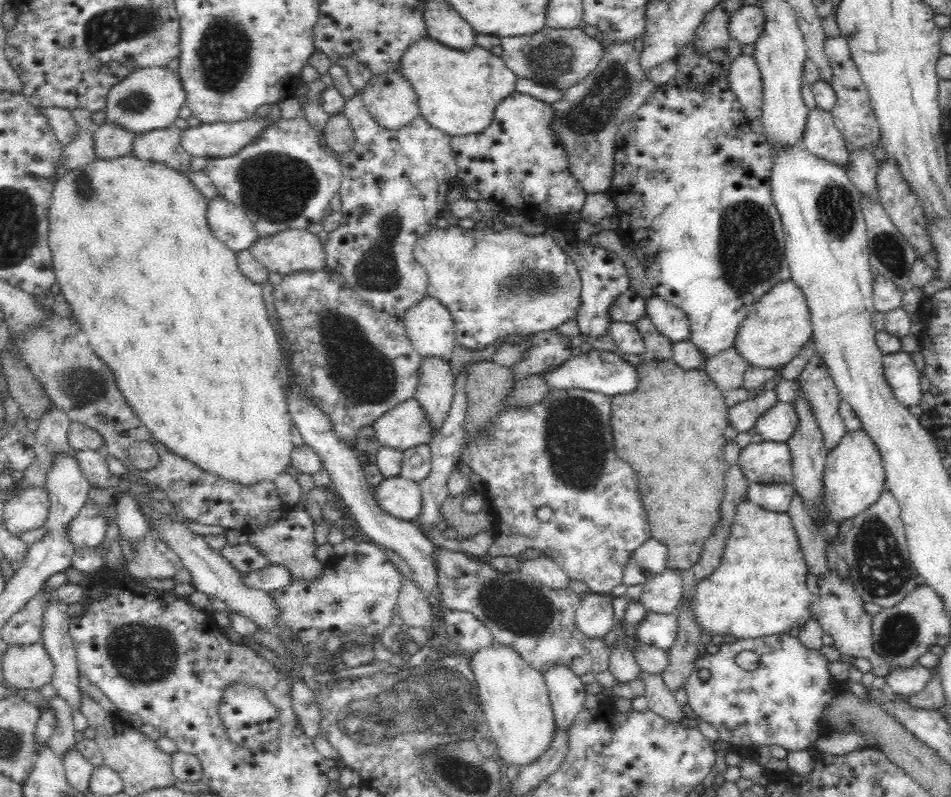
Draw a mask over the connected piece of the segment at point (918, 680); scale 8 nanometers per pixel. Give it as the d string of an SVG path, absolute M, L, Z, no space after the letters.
M914 665L908 667L891 667L883 676L886 687L902 697L913 697L918 694L930 678L931 668Z

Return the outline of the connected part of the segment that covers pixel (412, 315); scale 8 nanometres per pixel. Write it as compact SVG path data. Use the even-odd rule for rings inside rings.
M429 296L411 306L400 317L407 335L423 358L442 358L449 362L458 346L451 314Z

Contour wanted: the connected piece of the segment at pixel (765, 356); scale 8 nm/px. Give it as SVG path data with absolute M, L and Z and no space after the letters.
M788 280L780 282L760 300L754 301L745 319L739 324L733 347L749 366L778 369L790 362L802 345L812 336L813 326L809 308L802 291Z

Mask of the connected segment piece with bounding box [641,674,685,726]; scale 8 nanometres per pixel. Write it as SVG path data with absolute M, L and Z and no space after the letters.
M642 674L641 679L645 682L645 697L649 708L658 713L668 724L680 724L685 718L682 707L676 701L672 692L664 686L661 676Z

